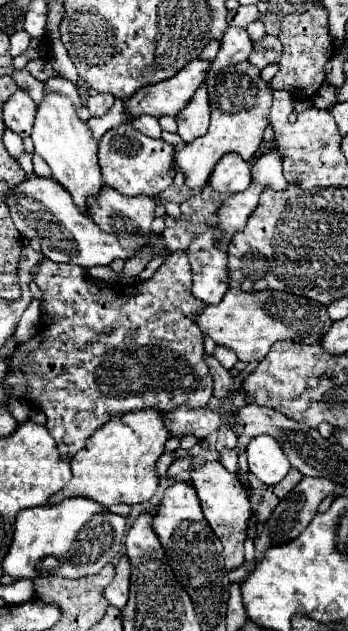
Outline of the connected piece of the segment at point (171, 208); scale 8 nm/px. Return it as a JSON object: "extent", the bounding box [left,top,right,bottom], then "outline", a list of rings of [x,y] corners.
{"extent":[154,196,182,220],"outline":[[[156,196],[154,200],[156,200],[156,204],[162,204],[165,208],[166,214],[174,217],[176,220],[179,220],[180,216],[182,216],[182,212],[178,204],[169,202],[166,198],[162,198],[162,196]]]}

